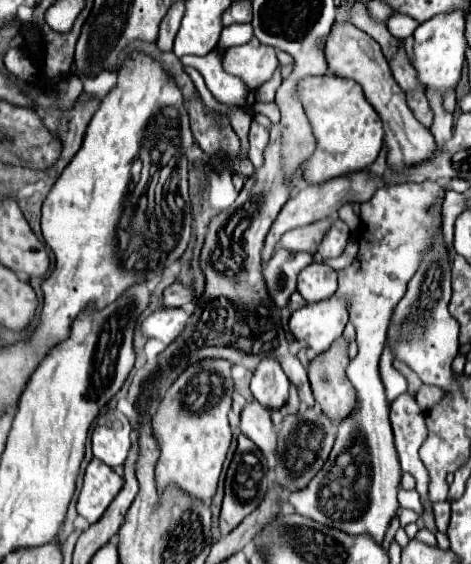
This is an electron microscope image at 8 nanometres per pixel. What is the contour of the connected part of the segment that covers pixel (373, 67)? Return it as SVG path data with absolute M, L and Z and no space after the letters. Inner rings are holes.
M337 18L337 24L333 24L333 30L329 32L329 38L325 44L329 70L335 72L337 76L351 78L361 84L365 98L377 110L385 128L385 142L389 148L387 164L415 166L415 162L423 162L423 158L431 158L431 154L435 154L433 134L409 110L405 102L405 92L393 80L389 64L381 52L381 46L369 34L359 30L355 24L343 24L343 22L345 18Z

